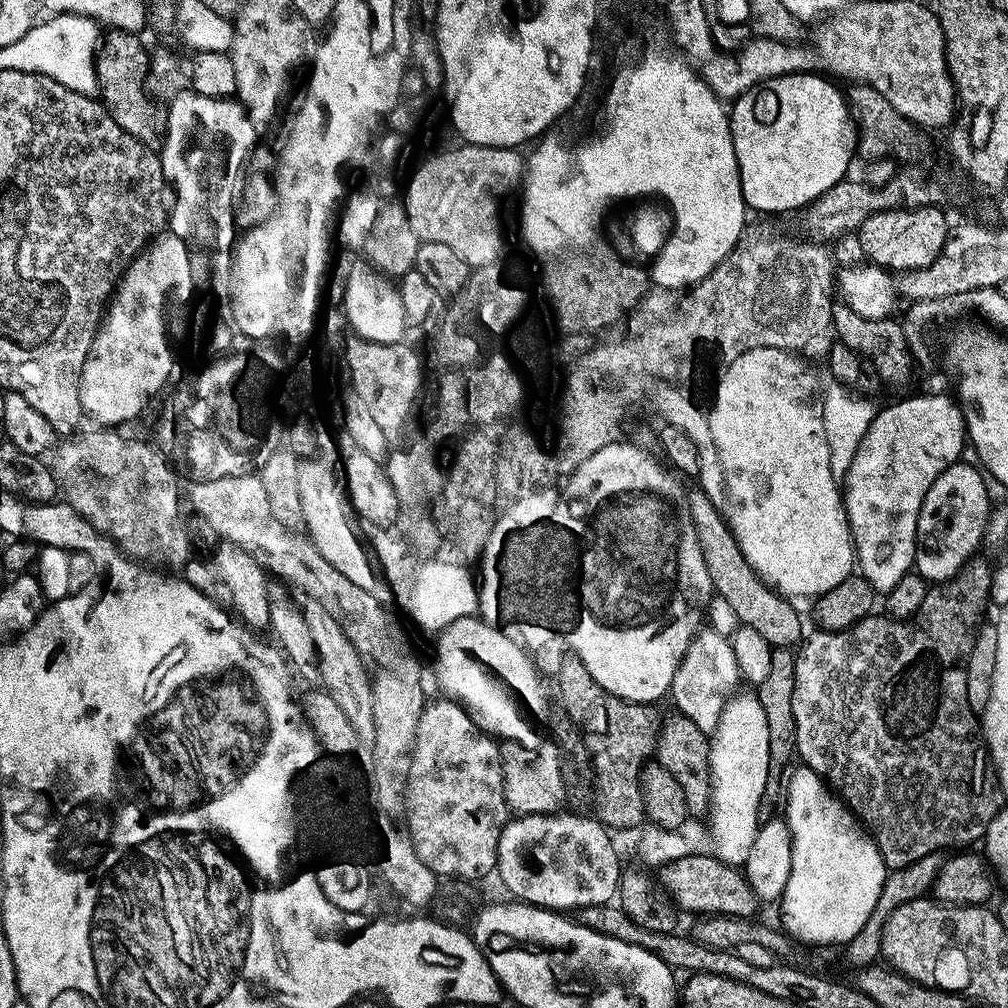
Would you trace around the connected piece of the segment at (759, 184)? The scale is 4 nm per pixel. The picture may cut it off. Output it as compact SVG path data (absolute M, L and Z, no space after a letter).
M820 74L779 76L747 89L736 109L731 109L734 150L740 167L744 201L753 213L804 210L834 190L834 186L845 183L848 163L858 152L858 129L845 93L843 96L831 83L831 79Z

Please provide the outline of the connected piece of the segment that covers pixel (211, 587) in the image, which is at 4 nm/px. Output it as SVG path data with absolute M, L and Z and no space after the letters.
M225 543L208 561L193 558L186 565L186 579L202 593L210 596L225 609L234 609L235 615L249 629L272 628L271 604L267 584L269 573L248 552L234 544Z

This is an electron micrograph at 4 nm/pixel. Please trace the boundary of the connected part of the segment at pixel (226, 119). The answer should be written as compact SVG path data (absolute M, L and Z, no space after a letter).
M187 90L171 101L172 113L166 116L166 135L162 140L164 173L172 185L174 203L170 230L193 249L205 248L208 254L231 253L238 243L238 193L242 187L241 169L258 147L258 133L239 99L215 100Z

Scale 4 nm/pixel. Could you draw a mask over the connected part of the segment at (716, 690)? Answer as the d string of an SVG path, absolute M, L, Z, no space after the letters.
M711 628L703 629L688 648L688 655L672 683L670 696L676 699L679 715L694 722L705 734L715 733L729 707L728 695L740 684L740 664L737 649L724 636Z

